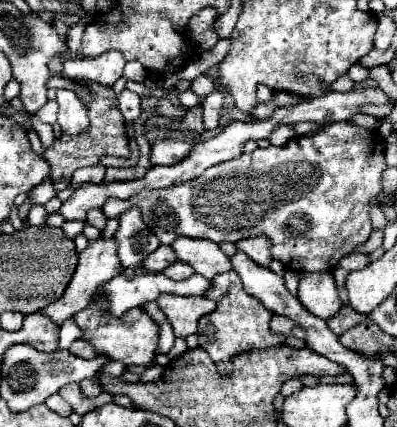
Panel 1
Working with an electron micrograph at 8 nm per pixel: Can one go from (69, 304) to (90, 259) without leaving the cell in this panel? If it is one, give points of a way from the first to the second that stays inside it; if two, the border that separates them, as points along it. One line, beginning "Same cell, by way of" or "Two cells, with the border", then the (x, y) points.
Same cell, by way of (86, 283)

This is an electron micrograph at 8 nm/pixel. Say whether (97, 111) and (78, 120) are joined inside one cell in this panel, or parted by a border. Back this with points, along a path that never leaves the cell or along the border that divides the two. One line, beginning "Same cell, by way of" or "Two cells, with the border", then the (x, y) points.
Two cells, with the border (62, 133), (78, 135), (78, 133), (82, 133), (90, 125), (88, 110), (84, 107), (81, 100)

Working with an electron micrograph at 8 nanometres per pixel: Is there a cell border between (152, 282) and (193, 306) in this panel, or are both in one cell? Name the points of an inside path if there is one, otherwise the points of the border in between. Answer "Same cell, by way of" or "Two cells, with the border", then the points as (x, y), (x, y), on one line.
Two cells, with the border (156, 302), (158, 300), (158, 297), (163, 296), (164, 293), (169, 293), (173, 296), (184, 297), (203, 297), (206, 295)

